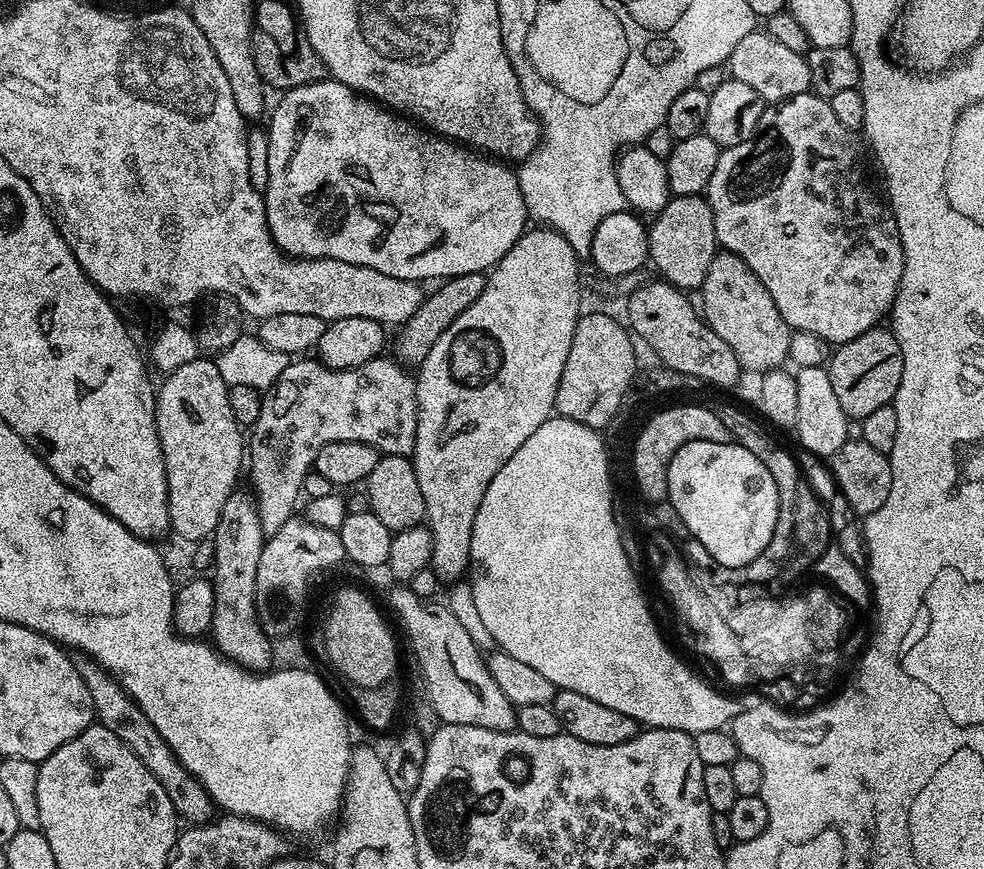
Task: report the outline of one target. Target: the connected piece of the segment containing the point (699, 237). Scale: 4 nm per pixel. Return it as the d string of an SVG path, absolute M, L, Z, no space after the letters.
M673 195L655 218L648 231L648 252L651 263L668 283L681 290L699 289L706 271L718 251L711 206L703 195Z

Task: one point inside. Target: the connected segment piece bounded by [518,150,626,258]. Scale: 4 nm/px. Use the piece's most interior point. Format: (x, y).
(572, 203)

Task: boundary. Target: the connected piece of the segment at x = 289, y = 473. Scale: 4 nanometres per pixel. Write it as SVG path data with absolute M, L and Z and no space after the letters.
M381 354L376 359L366 362L357 368L351 368L350 370L334 370L333 368L328 368L316 358L311 358L312 360L306 360L308 358L296 358L286 366L286 370L283 370L282 374L278 375L277 380L263 393L262 414L258 414L258 422L251 425L250 439L246 444L246 464L247 467L252 467L253 489L251 488L251 491L254 493L258 518L262 522L262 530L265 537L278 534L278 530L282 530L282 526L286 526L286 522L290 522L297 515L296 503L302 500L304 479L308 472L313 471L316 459L318 458L318 450L322 450L322 446L326 446L330 442L358 442L361 440L362 442L366 442L366 446L374 446L377 452L385 456L411 457L414 446L416 445L416 431L418 430L416 378L399 360L395 358L389 358L387 360L386 357L387 355Z

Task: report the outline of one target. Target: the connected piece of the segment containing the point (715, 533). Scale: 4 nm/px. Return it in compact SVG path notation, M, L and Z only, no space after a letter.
M690 441L681 446L673 454L672 461L669 462L668 495L666 500L672 504L677 518L684 523L687 535L693 540L702 542L702 546L706 546L706 550L710 550L710 554L716 559L720 568L746 566L746 562L754 562L754 558L758 558L758 554L762 554L762 550L766 550L766 546L774 534L774 526L776 525L778 510L780 509L778 486L774 486L774 478L770 478L770 470L766 470L766 466L762 466L762 462L758 462L758 458L754 458L754 454L750 454L750 450L746 450L741 444L735 442L723 444L722 442Z

